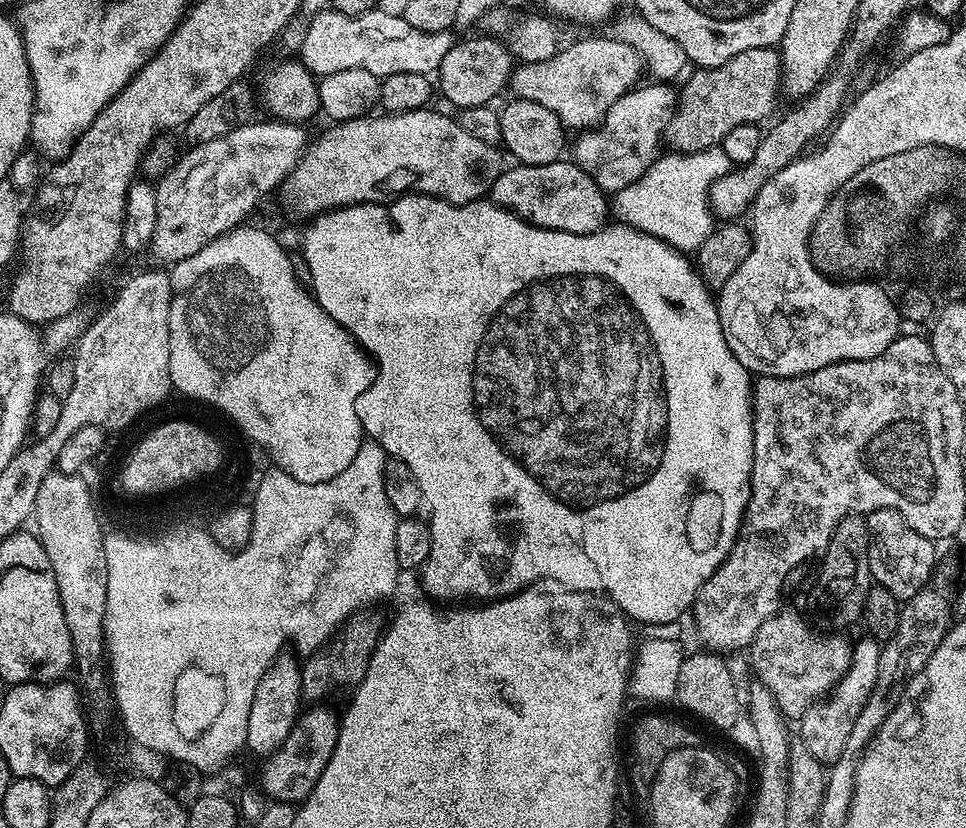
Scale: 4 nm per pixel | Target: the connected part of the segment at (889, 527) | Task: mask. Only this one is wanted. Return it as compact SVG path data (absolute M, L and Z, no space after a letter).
M879 508L867 513L868 521L868 565L872 579L885 587L901 602L914 598L923 588L929 587L932 571L936 568L936 548L933 541L927 540L902 514L893 508Z

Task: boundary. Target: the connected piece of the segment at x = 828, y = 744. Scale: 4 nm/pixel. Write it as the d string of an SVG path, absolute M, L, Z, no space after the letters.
M865 636L853 645L852 664L838 684L821 700L811 704L800 717L799 739L807 746L817 761L830 766L841 756L841 752L850 736L851 727L862 706L869 700L877 682L881 662L881 643L875 637Z

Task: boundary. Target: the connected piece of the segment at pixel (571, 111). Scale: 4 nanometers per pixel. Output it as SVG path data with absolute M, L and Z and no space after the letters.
M611 35L588 36L572 45L561 47L546 62L521 63L513 69L510 90L514 98L528 99L552 110L565 129L587 130L595 128L604 119L606 110L641 83L640 75L646 69L642 54L624 40Z

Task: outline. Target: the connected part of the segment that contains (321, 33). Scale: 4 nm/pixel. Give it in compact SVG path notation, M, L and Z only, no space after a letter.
M335 10L317 12L307 21L304 45L298 56L313 77L334 74L337 70L365 68L378 77L390 74L422 74L431 77L439 73L442 58L451 50L454 36L451 31L427 32L414 30L403 15L373 10L347 17Z

